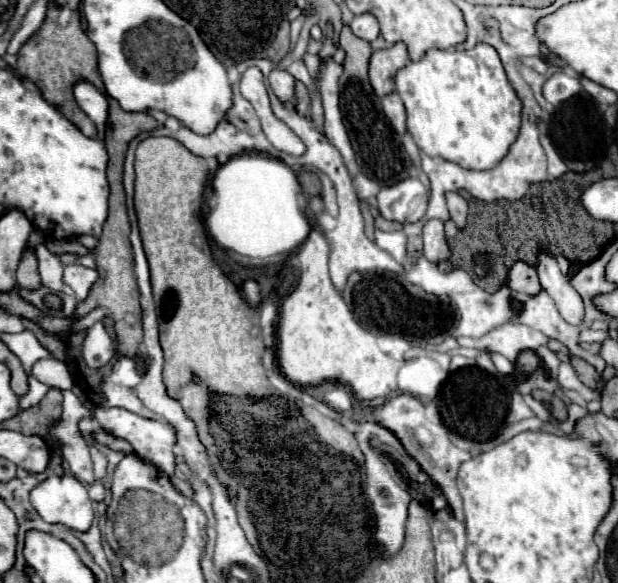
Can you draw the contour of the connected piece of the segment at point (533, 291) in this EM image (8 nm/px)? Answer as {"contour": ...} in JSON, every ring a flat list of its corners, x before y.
{"contour":[[515,261,515,265,509,269,509,289,517,293,527,293,527,295,537,295,541,291,539,277,535,267,527,265,525,261]]}

